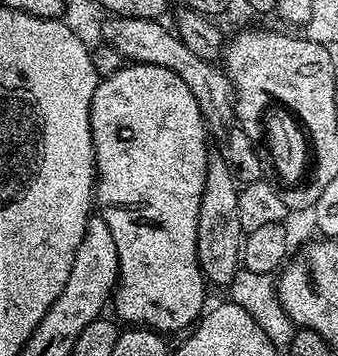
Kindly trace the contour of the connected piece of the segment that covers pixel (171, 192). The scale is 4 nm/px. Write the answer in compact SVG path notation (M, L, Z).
M131 61L117 73L100 78L97 89L93 93L89 121L91 122L91 136L93 137L93 149L95 150L93 203L97 208L97 213L107 222L109 229L113 232L113 241L117 245L117 257L119 258L119 281L113 292L114 318L120 324L130 325L135 329L150 329L160 333L183 330L183 332L186 332L204 314L205 306L203 307L203 302L207 299L207 291L203 288L205 276L199 267L199 258L197 257L197 213L201 213L201 193L205 193L209 127L204 122L197 99L190 93L182 77L175 72L171 72L169 68L159 68L156 64Z

